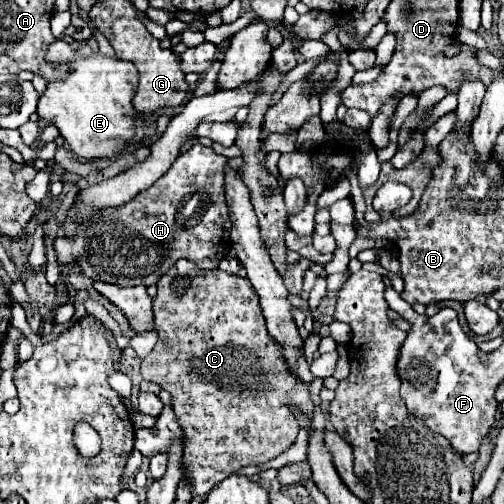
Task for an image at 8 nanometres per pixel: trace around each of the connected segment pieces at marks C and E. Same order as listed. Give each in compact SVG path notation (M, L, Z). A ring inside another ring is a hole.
M177 260L159 280L157 288L153 312L159 342L149 356L141 360L141 376L157 382L173 396L173 410L185 442L187 482L191 482L193 496L203 496L221 482L221 478L249 466L249 454L257 454L259 466L289 450L299 432L299 420L295 418L293 408L301 408L301 414L311 420L315 404L309 384L301 382L289 370L285 356L281 354L281 344L269 338L257 294L247 278L231 276L221 270L201 270L189 260Z
M55 40L49 44L47 62L69 66L69 74L63 80L47 82L47 88L39 98L39 118L53 122L73 154L79 158L93 160L111 158L117 154L135 134L131 98L137 88L137 68L133 62L111 58L101 52L79 56L77 48L65 40Z

